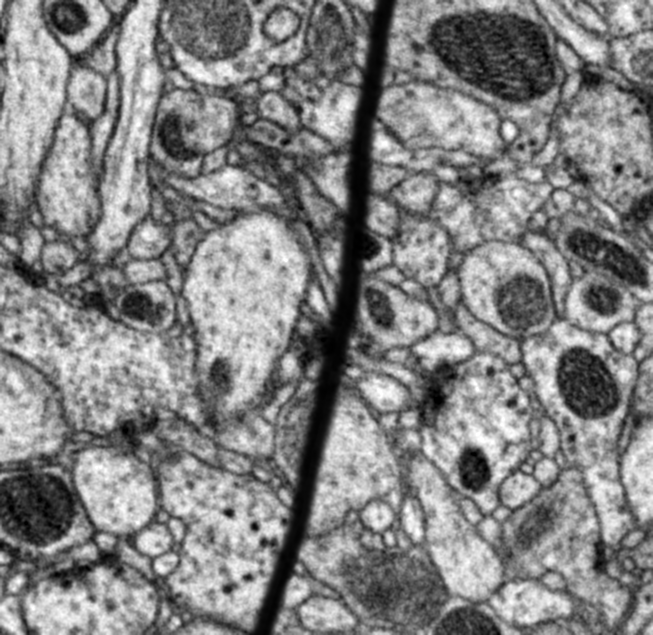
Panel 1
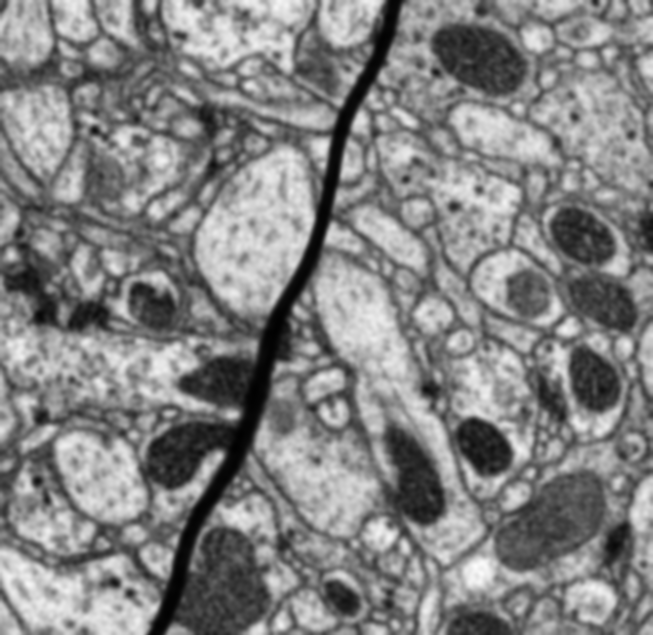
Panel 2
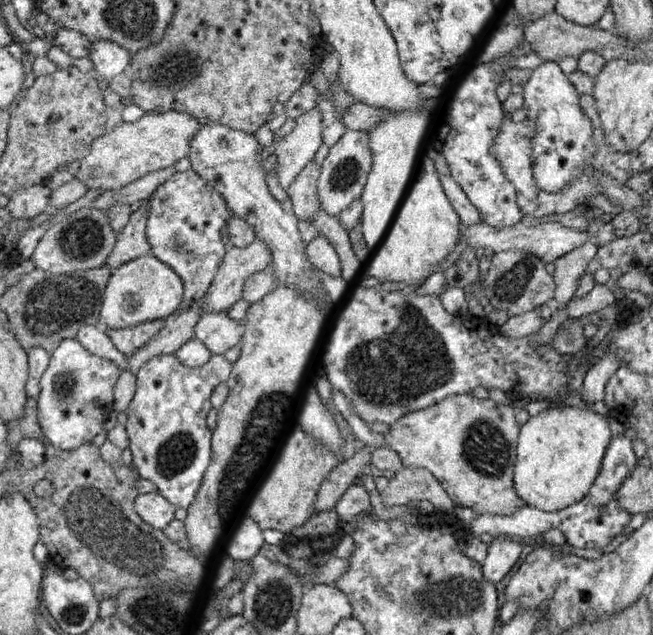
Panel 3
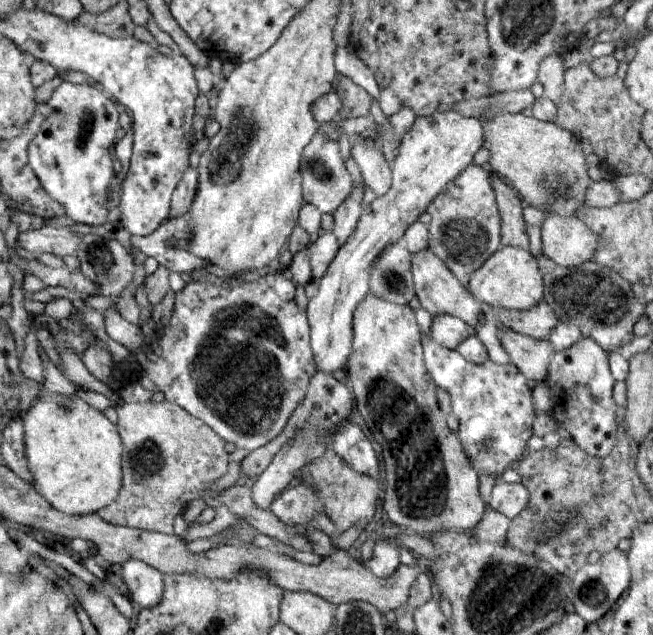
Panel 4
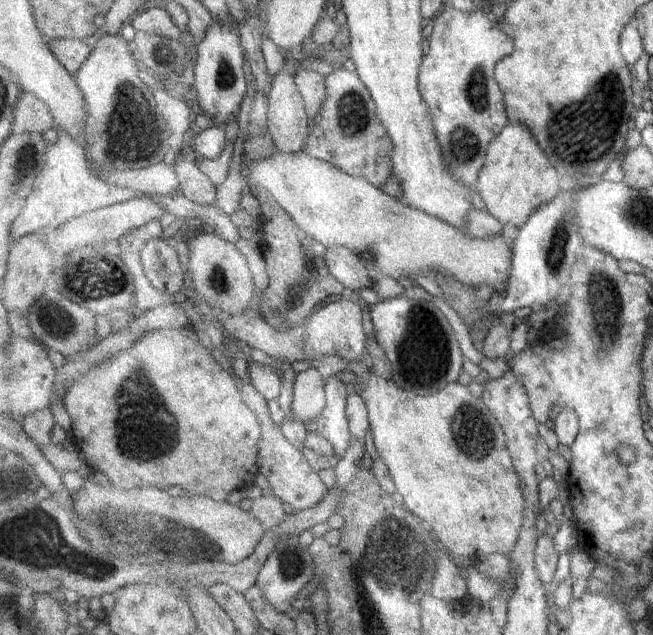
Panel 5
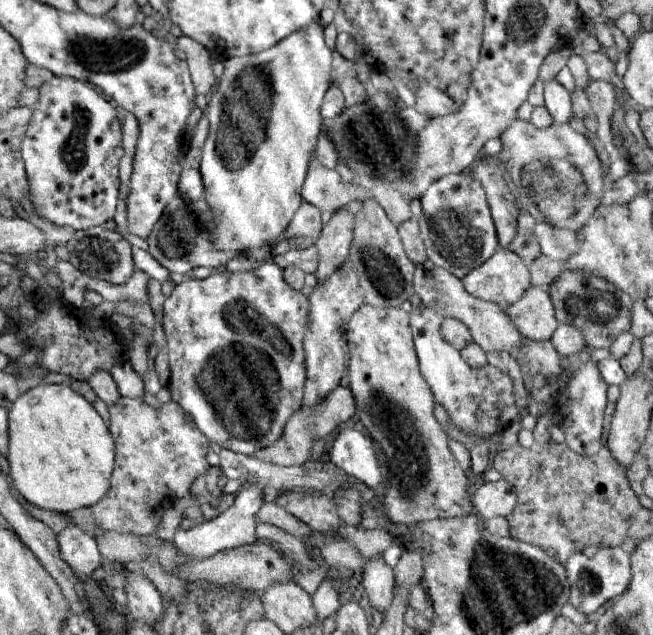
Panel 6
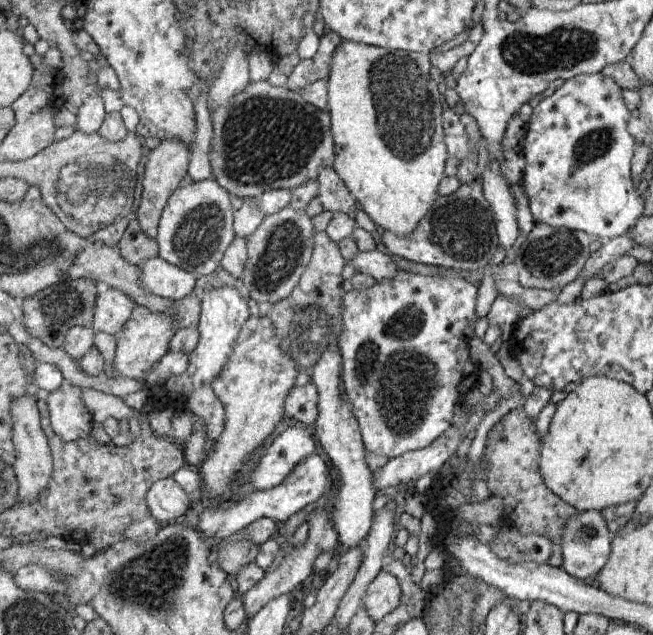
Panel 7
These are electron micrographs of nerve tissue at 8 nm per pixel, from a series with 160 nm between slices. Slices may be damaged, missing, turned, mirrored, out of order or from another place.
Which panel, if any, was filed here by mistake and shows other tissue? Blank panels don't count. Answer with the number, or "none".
5

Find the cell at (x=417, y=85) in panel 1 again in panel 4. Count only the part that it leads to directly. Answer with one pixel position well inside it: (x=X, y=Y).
(x=542, y=160)

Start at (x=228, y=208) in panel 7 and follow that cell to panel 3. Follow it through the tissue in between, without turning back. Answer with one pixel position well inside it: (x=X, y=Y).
(x=184, y=217)

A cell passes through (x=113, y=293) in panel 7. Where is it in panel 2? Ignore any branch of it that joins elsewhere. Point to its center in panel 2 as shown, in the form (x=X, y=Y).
(x=524, y=339)

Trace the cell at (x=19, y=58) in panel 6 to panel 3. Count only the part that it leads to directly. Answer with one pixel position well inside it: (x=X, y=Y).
(x=628, y=95)

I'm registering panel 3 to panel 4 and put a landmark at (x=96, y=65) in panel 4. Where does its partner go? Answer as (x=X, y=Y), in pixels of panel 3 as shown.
(x=539, y=57)

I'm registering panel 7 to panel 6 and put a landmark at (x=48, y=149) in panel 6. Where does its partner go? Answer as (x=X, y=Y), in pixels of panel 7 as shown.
(x=604, y=149)

